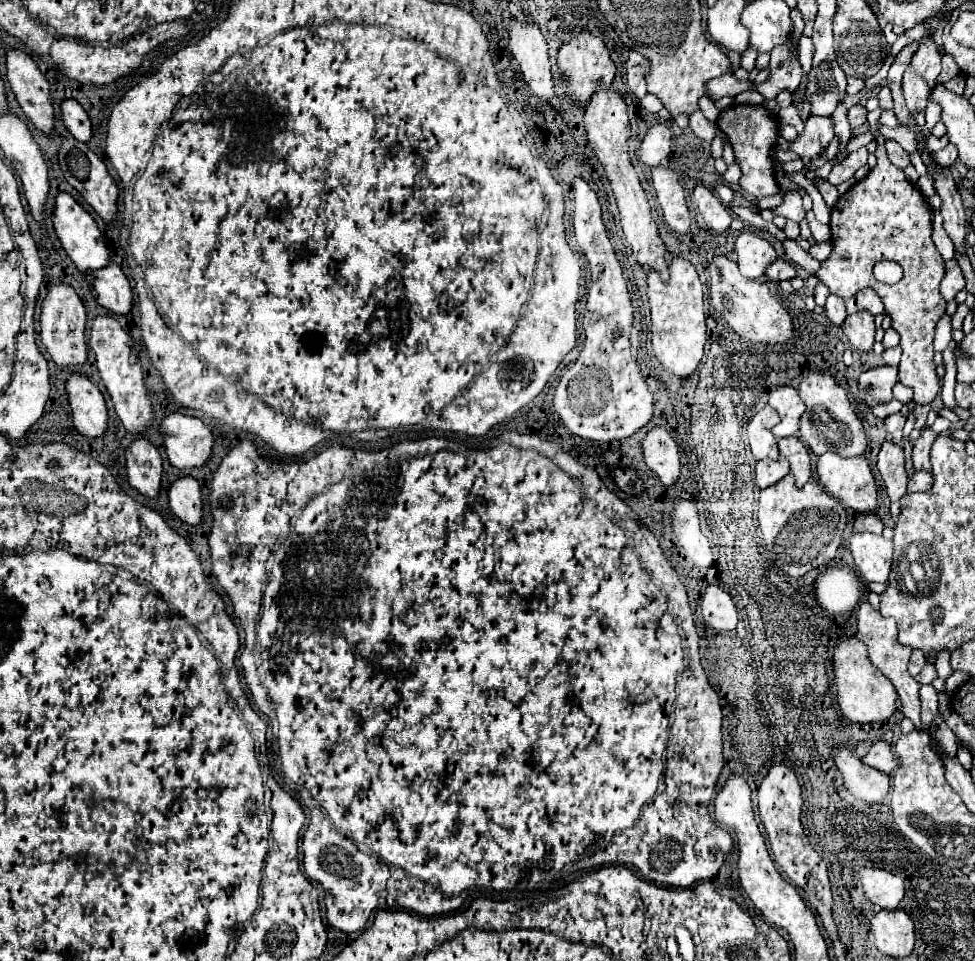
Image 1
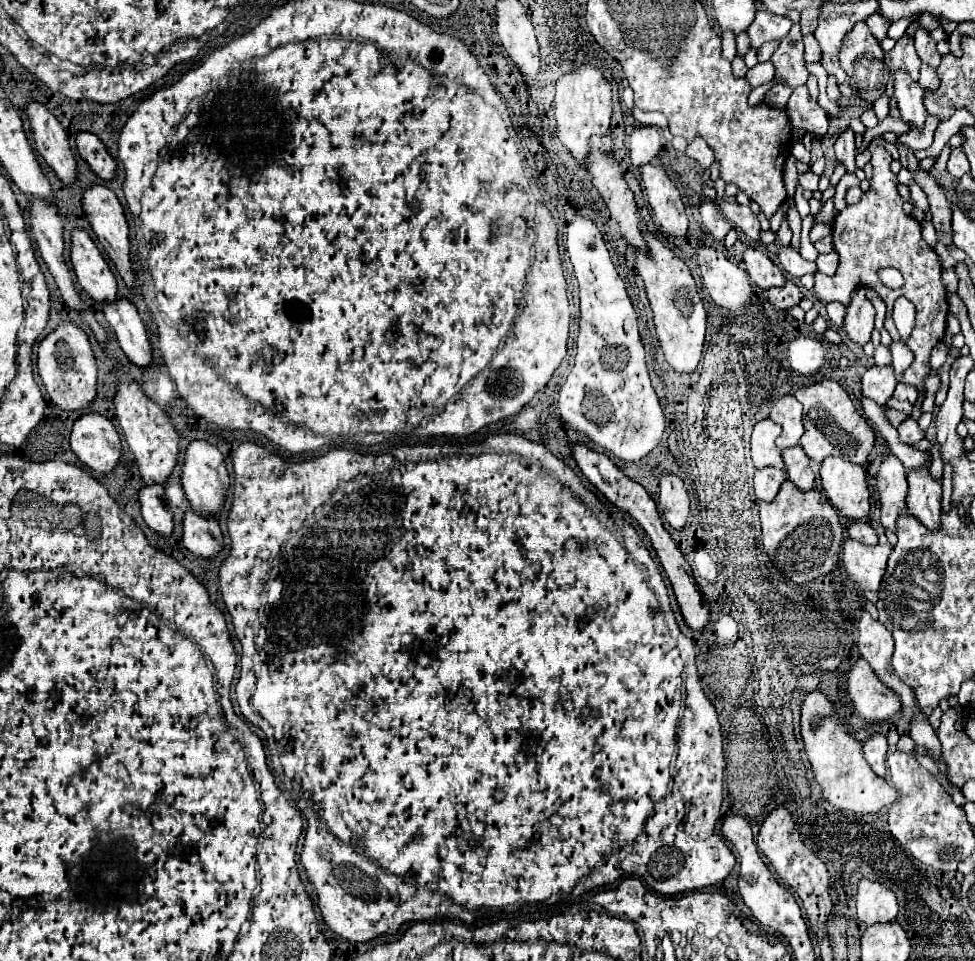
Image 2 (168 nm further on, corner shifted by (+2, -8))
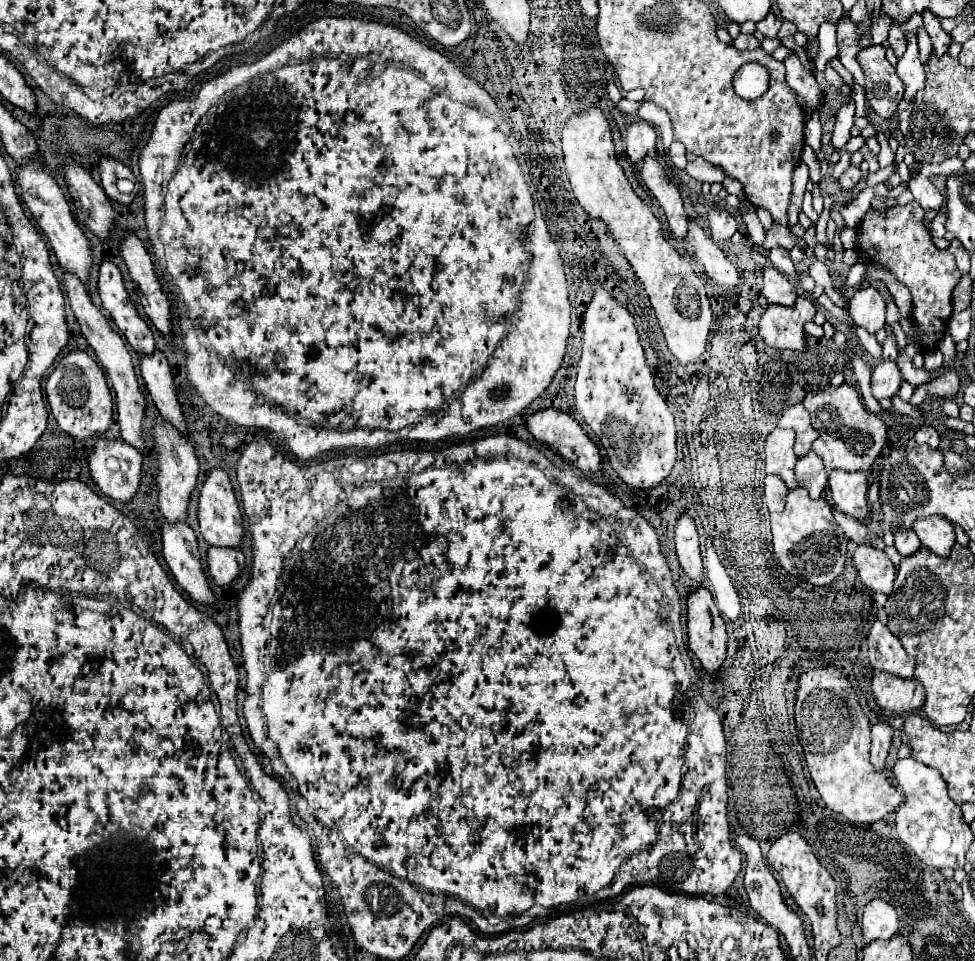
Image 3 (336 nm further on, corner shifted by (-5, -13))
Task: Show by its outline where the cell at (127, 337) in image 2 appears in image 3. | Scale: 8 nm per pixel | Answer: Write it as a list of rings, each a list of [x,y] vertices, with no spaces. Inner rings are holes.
[[[156,350],[152,356],[142,358],[140,370],[142,370],[142,378],[146,382],[148,394],[160,412],[160,418],[164,422],[168,422],[170,426],[174,426],[180,432],[180,436],[190,438],[186,418],[184,418],[182,406],[176,398],[176,386],[174,386],[174,380],[172,380],[164,354],[160,350]]]

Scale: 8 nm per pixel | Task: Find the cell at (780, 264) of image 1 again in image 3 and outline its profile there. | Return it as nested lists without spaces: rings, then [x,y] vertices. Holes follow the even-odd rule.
[[[800,296],[792,308],[772,304],[758,322],[758,334],[770,348],[806,352],[804,324],[814,320],[814,314],[814,304],[804,296]]]

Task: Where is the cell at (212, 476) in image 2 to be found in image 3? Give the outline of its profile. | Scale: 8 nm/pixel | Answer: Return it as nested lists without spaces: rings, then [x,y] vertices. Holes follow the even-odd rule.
[[[220,468],[212,470],[208,478],[204,480],[204,486],[200,492],[200,504],[198,504],[198,518],[200,518],[200,532],[210,546],[220,546],[220,548],[240,548],[242,546],[242,538],[244,538],[242,512],[238,508],[238,500],[234,496],[230,478]]]

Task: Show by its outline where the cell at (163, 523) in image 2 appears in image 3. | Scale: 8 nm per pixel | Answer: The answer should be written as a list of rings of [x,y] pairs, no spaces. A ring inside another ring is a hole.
[[[164,524],[162,542],[164,560],[180,588],[184,588],[192,600],[214,606],[216,596],[202,572],[202,558],[192,528],[188,524]]]

